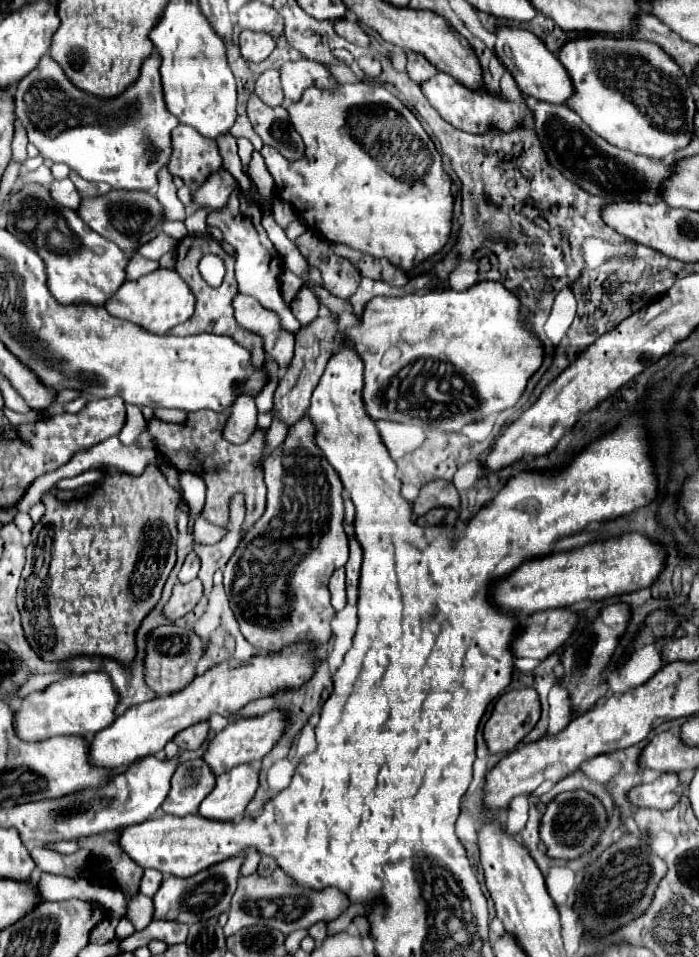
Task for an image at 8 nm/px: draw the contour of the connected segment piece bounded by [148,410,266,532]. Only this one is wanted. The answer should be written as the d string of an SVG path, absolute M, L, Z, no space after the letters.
M210 410L204 412L192 412L186 420L186 424L166 424L162 420L148 422L148 430L156 442L156 448L176 466L178 470L190 470L204 478L208 492L206 492L206 504L204 504L204 518L216 526L228 524L228 500L236 492L244 492L246 496L246 522L244 532L262 516L266 508L266 484L262 470L256 466L256 462L262 458L262 450L266 444L266 434L256 430L248 442L242 446L234 446L222 438L222 430L226 424L228 412L216 414Z

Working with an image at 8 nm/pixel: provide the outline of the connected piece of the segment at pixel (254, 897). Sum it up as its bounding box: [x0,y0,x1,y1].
[224,870,348,936]

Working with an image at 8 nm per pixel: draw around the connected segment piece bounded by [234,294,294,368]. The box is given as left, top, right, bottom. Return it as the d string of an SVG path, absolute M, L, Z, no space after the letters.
M238 294L234 298L234 314L242 328L260 334L264 338L266 354L272 356L282 368L286 368L294 356L294 334L282 330L278 314L260 306L258 300Z

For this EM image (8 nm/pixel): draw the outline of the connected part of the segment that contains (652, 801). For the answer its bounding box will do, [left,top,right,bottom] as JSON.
[628,774,682,810]

